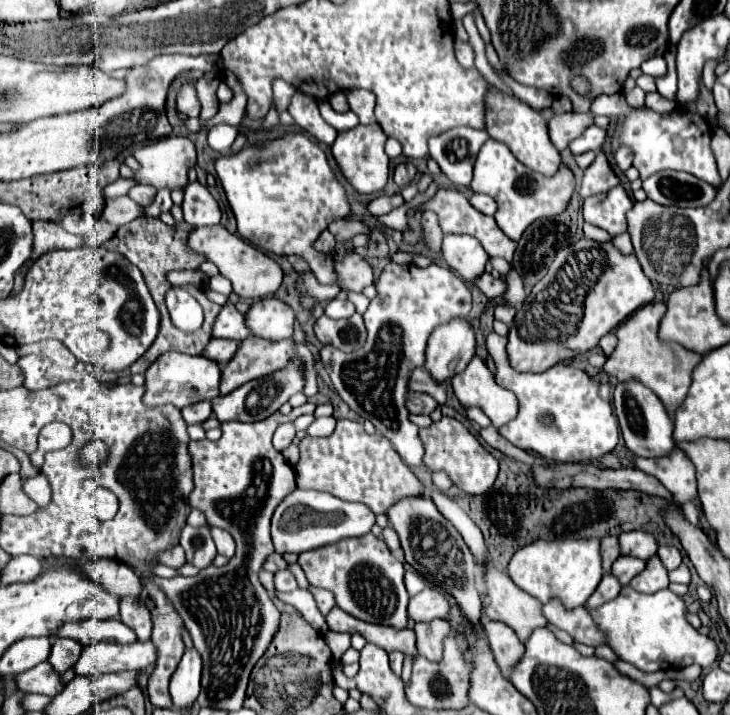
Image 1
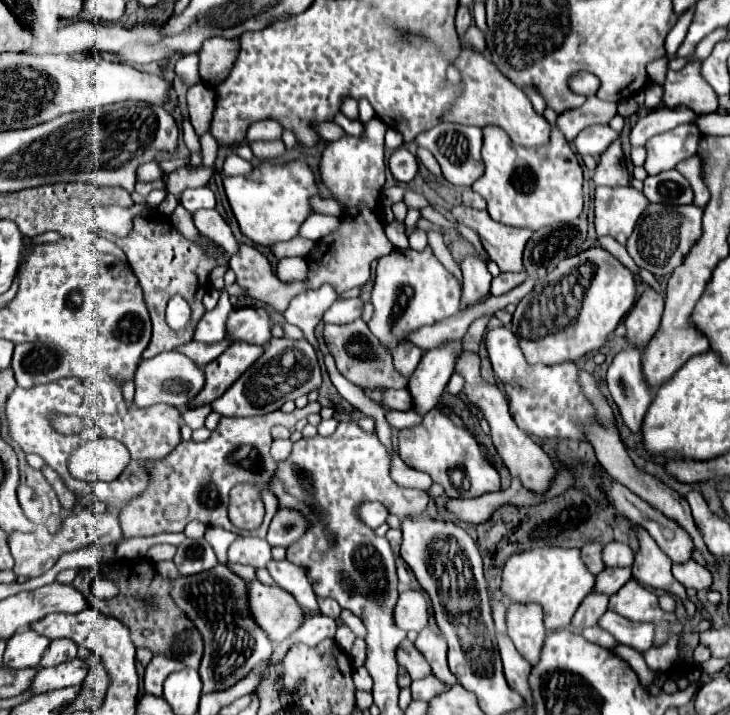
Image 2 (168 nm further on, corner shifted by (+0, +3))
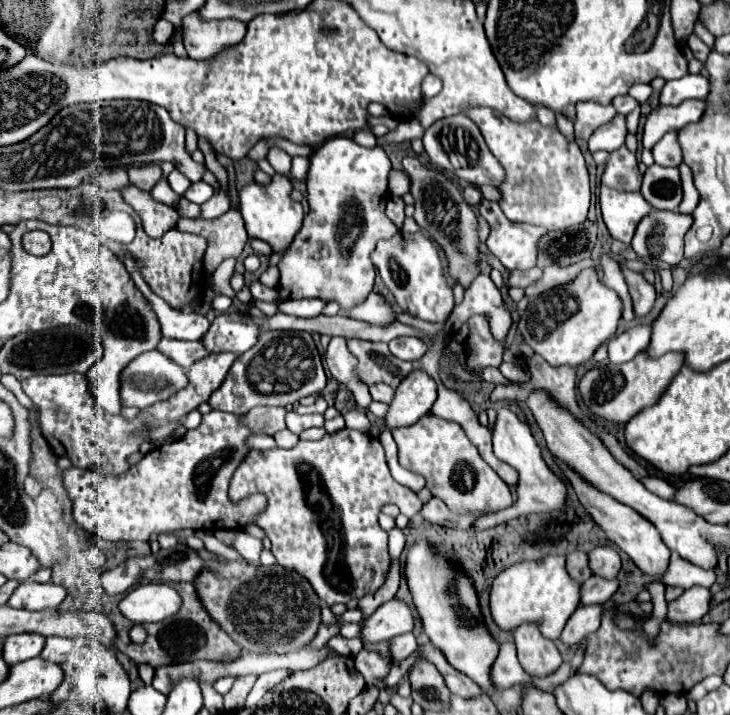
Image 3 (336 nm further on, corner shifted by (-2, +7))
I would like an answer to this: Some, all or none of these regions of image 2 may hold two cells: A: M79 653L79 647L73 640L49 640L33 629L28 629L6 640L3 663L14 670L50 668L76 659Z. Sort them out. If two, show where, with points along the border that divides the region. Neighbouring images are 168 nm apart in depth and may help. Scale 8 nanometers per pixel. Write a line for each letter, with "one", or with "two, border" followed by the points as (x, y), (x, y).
A: two, border (51, 640), (47, 650), (38, 662), (39, 667)

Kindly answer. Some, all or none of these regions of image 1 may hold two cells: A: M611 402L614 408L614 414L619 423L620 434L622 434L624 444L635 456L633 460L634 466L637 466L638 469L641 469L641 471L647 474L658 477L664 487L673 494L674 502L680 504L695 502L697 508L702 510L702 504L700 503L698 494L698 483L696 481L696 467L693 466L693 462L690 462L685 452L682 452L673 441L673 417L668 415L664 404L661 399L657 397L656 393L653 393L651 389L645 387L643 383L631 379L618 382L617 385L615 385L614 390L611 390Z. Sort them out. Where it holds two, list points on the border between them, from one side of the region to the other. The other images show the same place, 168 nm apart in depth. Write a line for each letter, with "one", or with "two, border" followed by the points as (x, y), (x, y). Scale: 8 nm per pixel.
A: two, border (676, 445), (669, 452), (661, 456), (635, 457)

